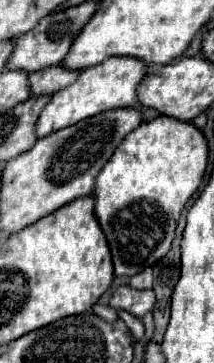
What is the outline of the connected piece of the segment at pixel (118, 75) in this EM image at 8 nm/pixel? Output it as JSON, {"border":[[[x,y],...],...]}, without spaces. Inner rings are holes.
{"border":[[[111,57],[95,67],[83,69],[79,73],[79,77],[75,79],[75,83],[57,91],[51,97],[49,105],[43,107],[43,113],[39,115],[39,121],[35,125],[35,135],[47,137],[53,131],[75,125],[87,117],[99,115],[103,111],[111,111],[111,109],[119,109],[119,107],[135,107],[137,105],[135,91],[137,91],[137,85],[141,83],[143,75],[145,75],[145,63],[139,59],[133,59],[133,57]]]}

